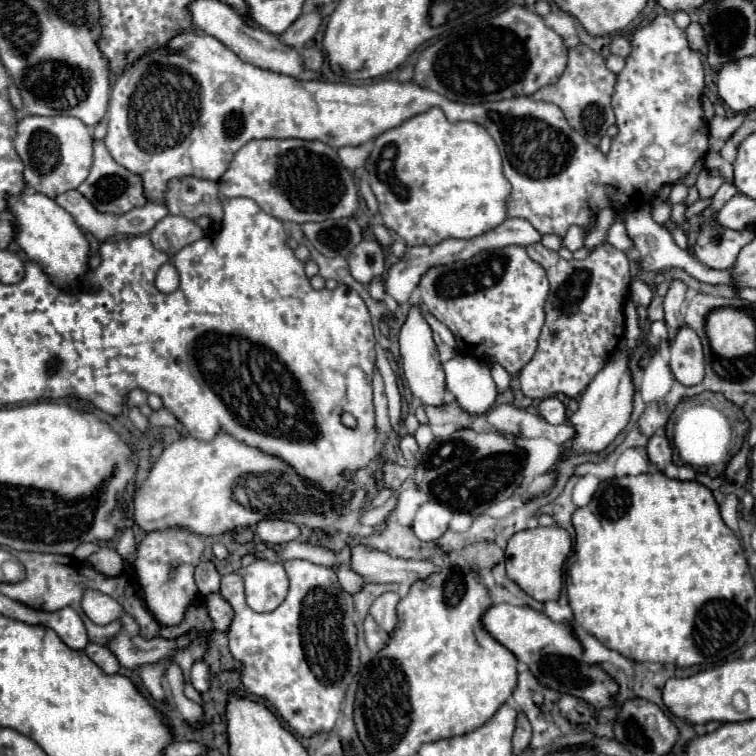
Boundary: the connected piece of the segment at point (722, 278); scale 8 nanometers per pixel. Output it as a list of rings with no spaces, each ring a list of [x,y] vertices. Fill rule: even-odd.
[[[644,203],[644,205],[638,205],[636,209],[632,209],[626,217],[626,231],[628,231],[628,237],[632,239],[634,247],[638,249],[640,257],[638,257],[638,269],[648,273],[648,271],[662,271],[662,269],[672,269],[672,267],[680,267],[684,271],[688,271],[692,277],[696,277],[698,281],[704,281],[704,283],[722,283],[722,285],[734,285],[734,279],[732,279],[732,271],[712,271],[710,267],[704,267],[696,257],[690,257],[684,249],[680,249],[672,235],[668,233],[666,227],[662,227],[660,223],[656,223],[652,219],[652,213],[650,213],[650,205]]]

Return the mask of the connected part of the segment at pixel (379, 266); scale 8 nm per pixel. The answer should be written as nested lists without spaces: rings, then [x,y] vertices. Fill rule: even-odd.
[[[362,239],[354,251],[348,257],[350,263],[350,273],[356,281],[368,285],[374,277],[384,275],[384,251],[378,245],[378,241],[372,239]]]

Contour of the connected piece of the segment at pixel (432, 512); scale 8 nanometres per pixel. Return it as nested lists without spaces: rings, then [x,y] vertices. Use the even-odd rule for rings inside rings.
[[[424,503],[412,523],[412,529],[420,541],[436,541],[452,519],[452,511],[440,503]]]

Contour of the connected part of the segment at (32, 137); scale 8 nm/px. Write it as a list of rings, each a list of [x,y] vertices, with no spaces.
[[[28,115],[18,123],[14,147],[24,163],[24,179],[30,183],[38,193],[48,197],[56,197],[70,189],[76,189],[86,177],[92,167],[92,135],[88,127],[68,115],[56,117],[38,117]]]

